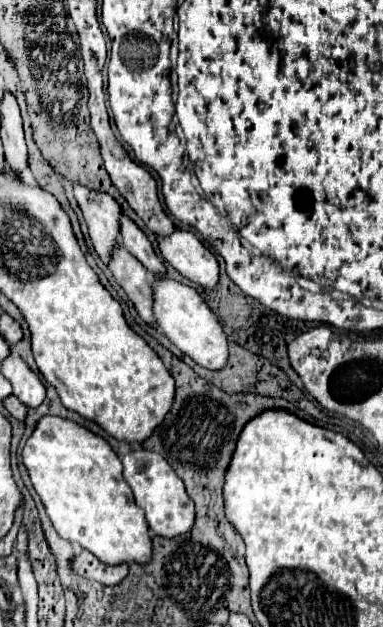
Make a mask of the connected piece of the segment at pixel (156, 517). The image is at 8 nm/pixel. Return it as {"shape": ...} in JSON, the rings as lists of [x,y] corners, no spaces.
{"shape":[[[143,448],[131,450],[121,460],[123,460],[123,478],[131,486],[137,506],[145,512],[147,524],[153,530],[153,534],[175,538],[175,536],[181,536],[187,530],[191,530],[191,526],[195,522],[193,500],[185,492],[181,478],[177,478],[177,474],[169,466],[169,462],[165,462],[165,458],[161,458],[159,454],[153,454]]]}

